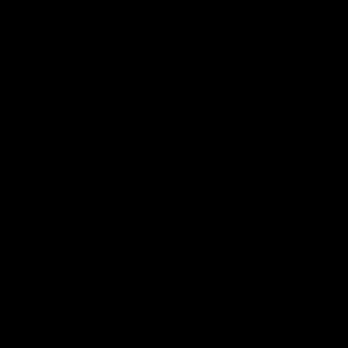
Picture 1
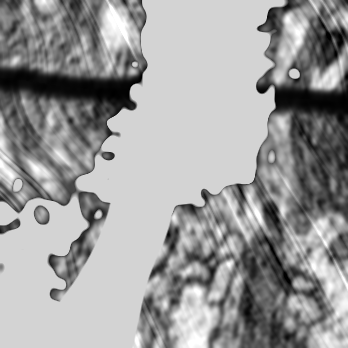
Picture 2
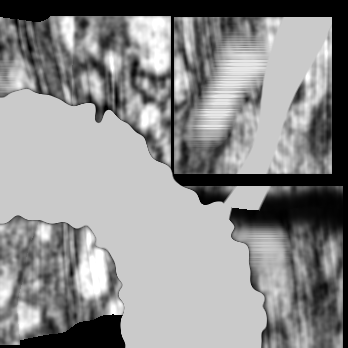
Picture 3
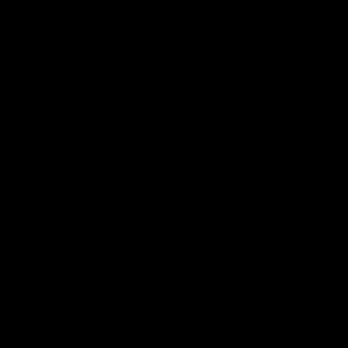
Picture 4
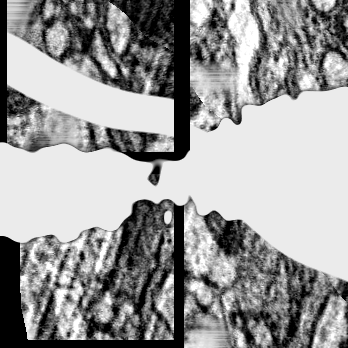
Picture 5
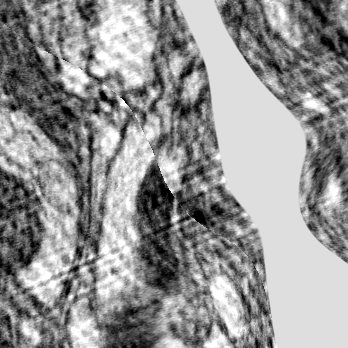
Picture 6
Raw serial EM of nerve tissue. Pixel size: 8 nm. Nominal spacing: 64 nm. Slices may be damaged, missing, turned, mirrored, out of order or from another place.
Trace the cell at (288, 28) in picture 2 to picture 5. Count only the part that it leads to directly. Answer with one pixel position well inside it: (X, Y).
(118, 18)

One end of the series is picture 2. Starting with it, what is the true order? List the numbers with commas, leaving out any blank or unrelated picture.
2, 6, 3, 5

